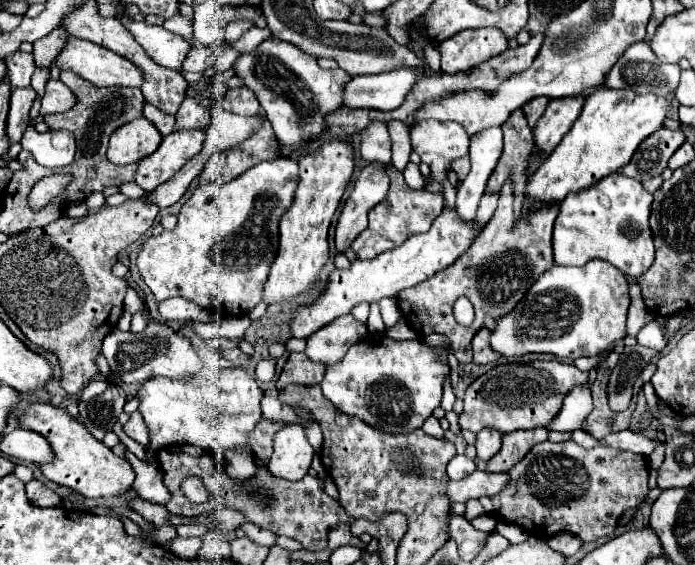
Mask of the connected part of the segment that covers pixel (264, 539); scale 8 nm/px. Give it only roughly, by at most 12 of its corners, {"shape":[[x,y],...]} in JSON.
{"shape":[[254,524],[240,528],[257,544],[272,547],[277,535]]}

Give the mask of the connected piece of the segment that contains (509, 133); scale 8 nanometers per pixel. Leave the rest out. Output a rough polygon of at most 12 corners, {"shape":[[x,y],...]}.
{"shape":[[522,110],[502,124],[504,152],[486,190],[516,184],[516,214],[526,186],[534,136]]}

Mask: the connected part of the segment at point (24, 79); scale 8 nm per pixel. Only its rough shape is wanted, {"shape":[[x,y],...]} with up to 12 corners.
{"shape":[[18,50],[6,58],[10,84],[30,86],[36,70],[32,54]]}

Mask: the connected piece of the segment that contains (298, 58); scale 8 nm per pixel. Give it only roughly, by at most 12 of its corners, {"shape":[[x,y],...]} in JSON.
{"shape":[[268,38],[234,70],[282,146],[342,106],[344,70]]}

